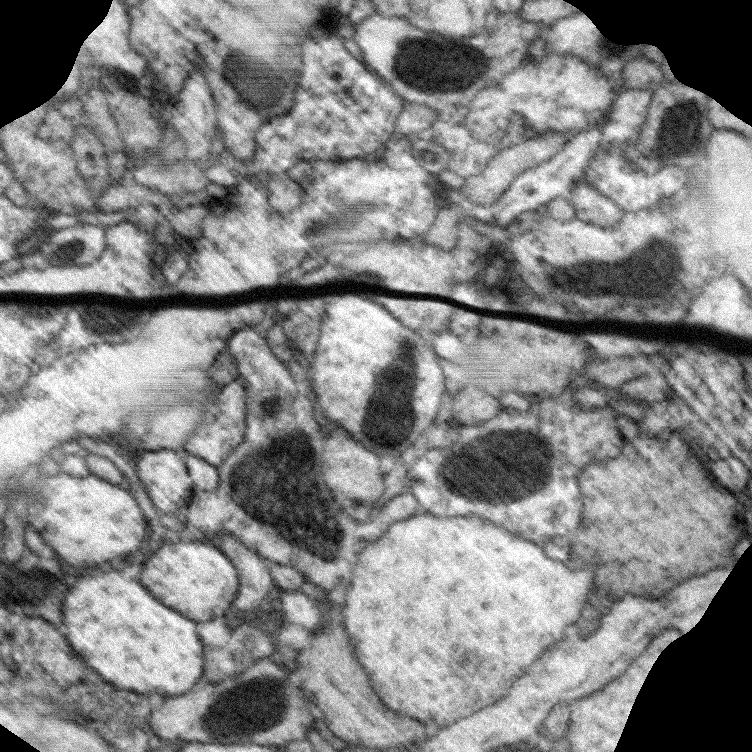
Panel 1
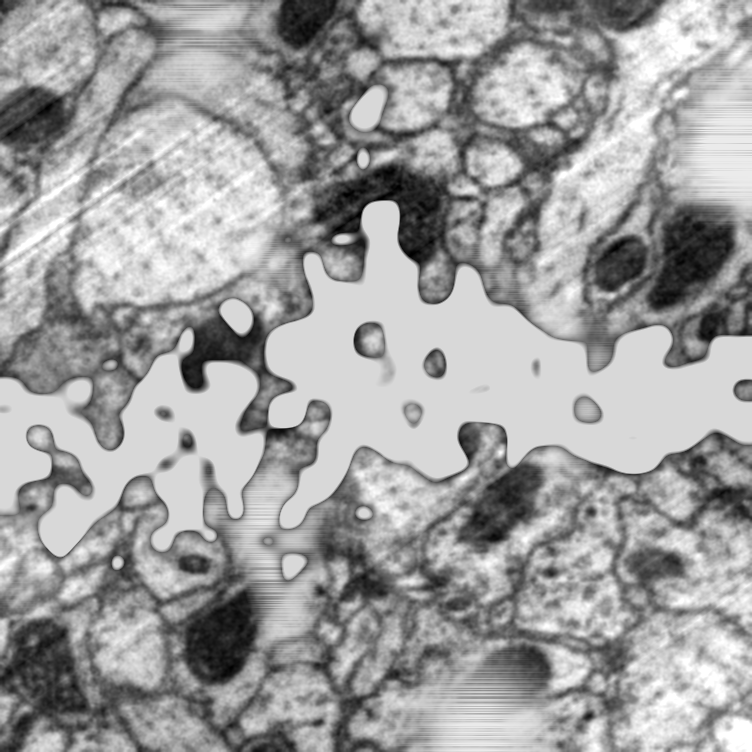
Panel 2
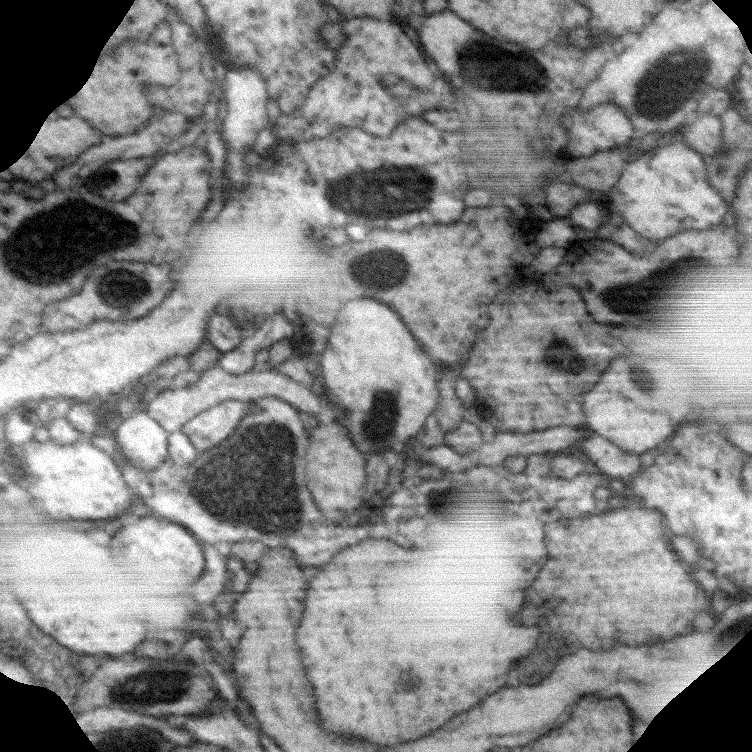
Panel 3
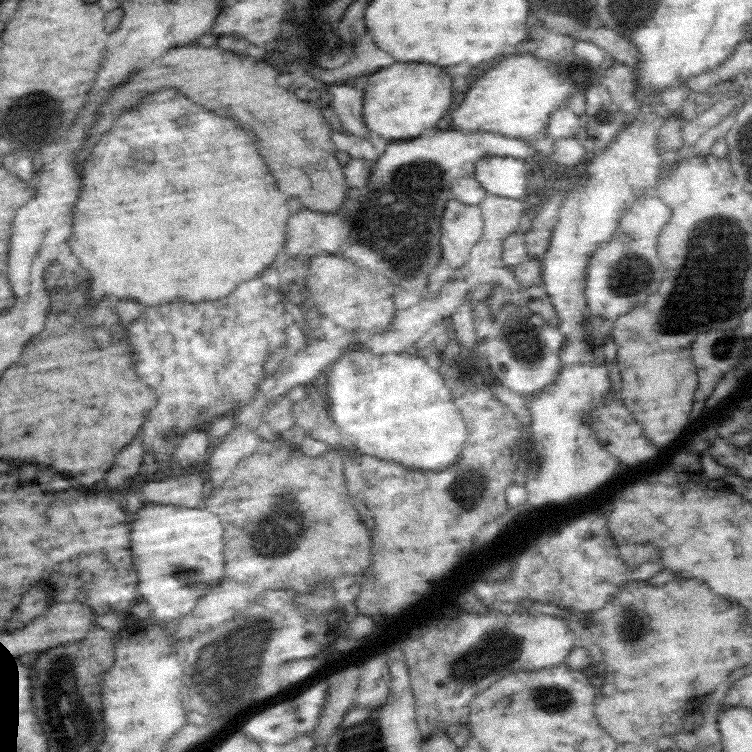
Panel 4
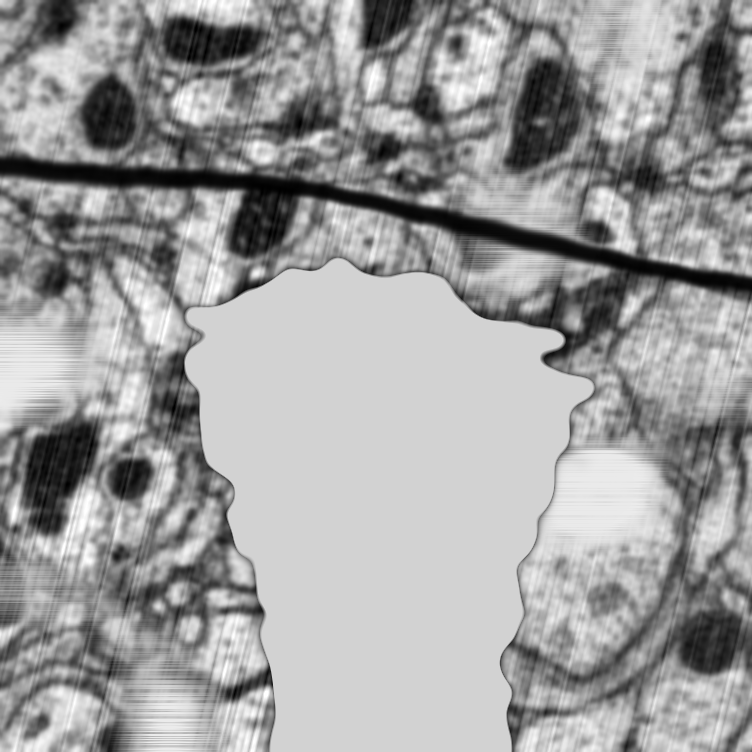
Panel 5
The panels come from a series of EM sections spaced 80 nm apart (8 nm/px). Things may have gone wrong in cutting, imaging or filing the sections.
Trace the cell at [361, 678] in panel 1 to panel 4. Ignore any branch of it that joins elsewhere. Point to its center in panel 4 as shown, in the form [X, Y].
[293, 137]

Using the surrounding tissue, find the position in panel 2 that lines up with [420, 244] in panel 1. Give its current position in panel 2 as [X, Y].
[419, 521]

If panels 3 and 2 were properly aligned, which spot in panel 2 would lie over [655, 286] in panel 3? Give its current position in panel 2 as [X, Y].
[240, 636]

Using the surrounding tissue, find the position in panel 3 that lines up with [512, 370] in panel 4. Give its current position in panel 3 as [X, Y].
[271, 303]

